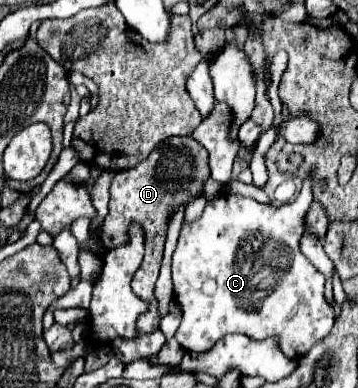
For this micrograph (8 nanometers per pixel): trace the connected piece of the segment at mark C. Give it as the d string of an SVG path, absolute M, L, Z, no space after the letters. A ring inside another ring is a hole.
M304 180L298 198L290 204L268 206L240 194L220 194L206 204L196 222L182 224L178 246L172 256L174 296L182 308L182 322L174 338L182 348L204 352L224 334L240 332L256 340L278 336L280 350L284 350L288 358L298 360L332 332L334 310L324 300L324 276L300 252L300 238L310 204L312 184L310 180Z

